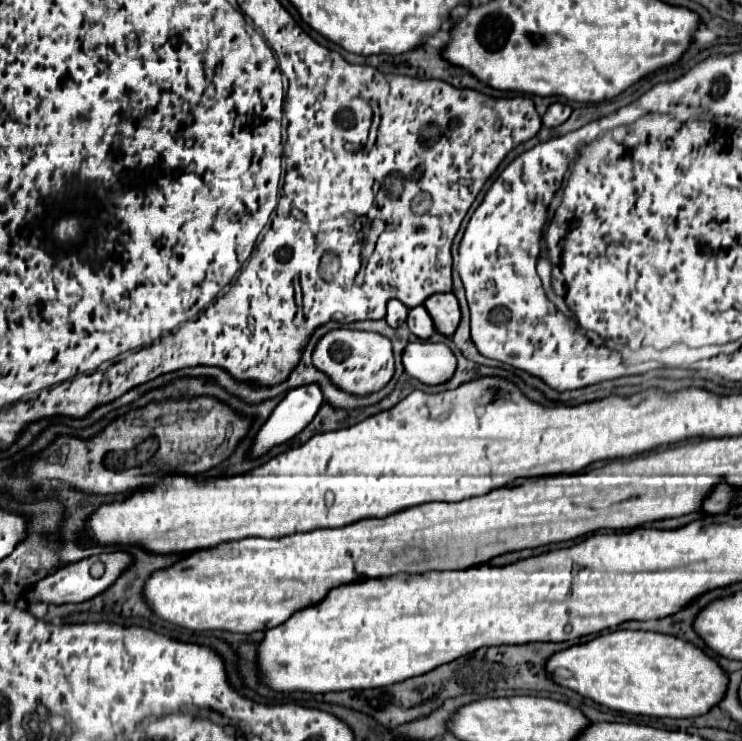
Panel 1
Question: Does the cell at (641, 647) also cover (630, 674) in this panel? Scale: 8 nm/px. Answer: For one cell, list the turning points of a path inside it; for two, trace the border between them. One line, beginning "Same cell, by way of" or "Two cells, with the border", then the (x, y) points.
Same cell, by way of (629, 659)

